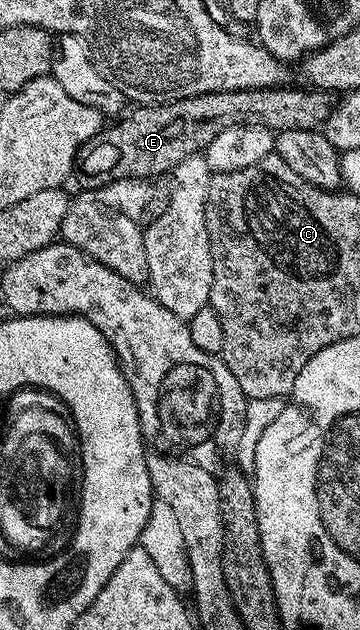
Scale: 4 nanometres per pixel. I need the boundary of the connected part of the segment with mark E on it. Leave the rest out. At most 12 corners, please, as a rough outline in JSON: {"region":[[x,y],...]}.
{"region":[[207,92],[140,105],[79,148],[80,188],[154,179],[226,128],[326,125],[332,94]]}

